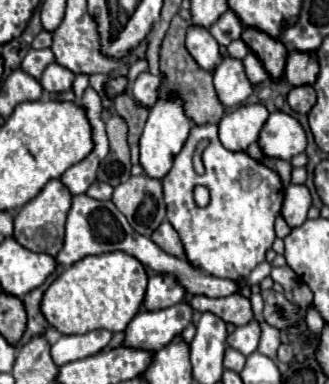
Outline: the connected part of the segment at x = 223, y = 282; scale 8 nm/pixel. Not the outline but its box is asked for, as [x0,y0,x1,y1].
[56,195,250,297]

